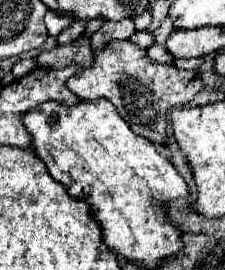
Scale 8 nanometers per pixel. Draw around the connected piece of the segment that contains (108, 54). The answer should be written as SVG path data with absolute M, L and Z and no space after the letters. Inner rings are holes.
M110 41L104 49L94 51L92 67L84 67L82 71L74 73L66 81L66 87L80 99L106 97L118 109L122 119L126 119L134 133L156 145L162 145L166 139L168 109L188 103L202 89L202 81L198 85L198 75L194 71L150 61L144 55L144 49L134 47L130 41Z

